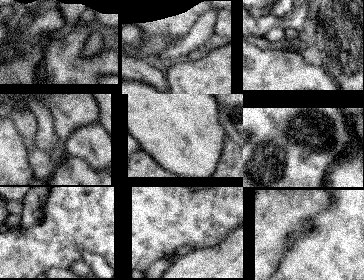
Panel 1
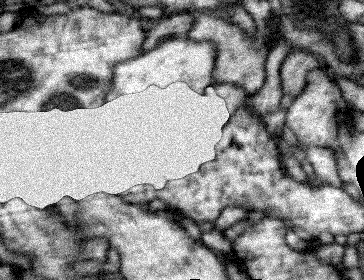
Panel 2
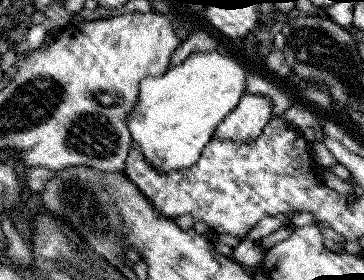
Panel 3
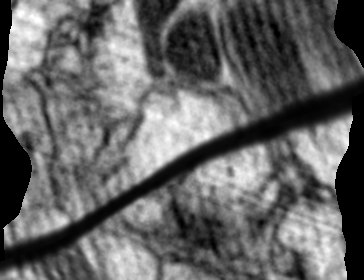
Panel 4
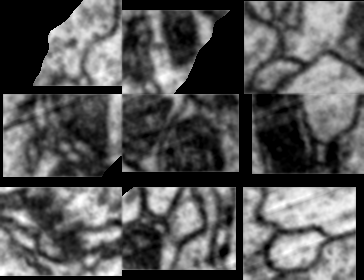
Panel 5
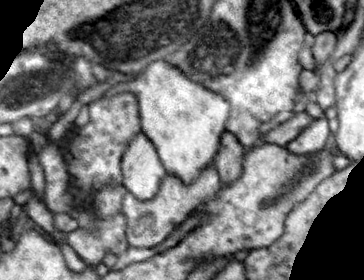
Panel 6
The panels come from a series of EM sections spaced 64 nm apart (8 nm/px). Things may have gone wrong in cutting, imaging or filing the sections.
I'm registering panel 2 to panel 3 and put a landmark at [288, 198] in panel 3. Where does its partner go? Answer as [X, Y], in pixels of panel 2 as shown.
[250, 188]

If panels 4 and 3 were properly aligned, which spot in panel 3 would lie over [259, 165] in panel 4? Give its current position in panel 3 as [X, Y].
[240, 217]

